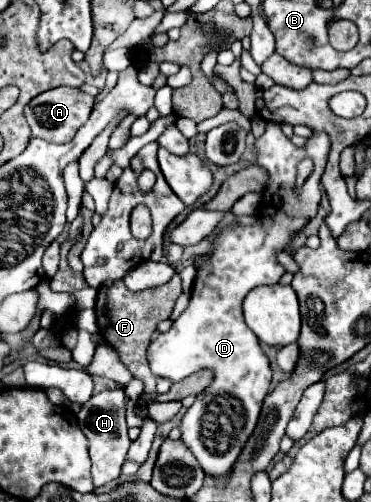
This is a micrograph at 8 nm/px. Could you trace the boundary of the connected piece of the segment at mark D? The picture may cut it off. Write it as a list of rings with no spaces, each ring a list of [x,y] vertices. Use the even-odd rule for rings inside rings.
[[[267,123],[265,133],[257,137],[253,145],[257,165],[269,175],[269,183],[259,205],[259,221],[253,225],[227,225],[215,235],[213,249],[197,265],[187,309],[167,333],[157,335],[147,351],[153,375],[167,378],[173,383],[201,369],[213,371],[213,383],[195,397],[195,407],[187,409],[179,425],[183,431],[183,443],[193,451],[203,471],[213,477],[225,477],[231,471],[235,459],[257,425],[263,399],[271,385],[269,359],[263,353],[255,333],[251,333],[243,321],[243,299],[257,285],[279,283],[281,275],[285,273],[283,265],[277,261],[277,253],[285,251],[293,237],[303,233],[307,223],[317,215],[321,201],[321,175],[331,151],[331,139],[327,133],[313,133],[305,147],[295,147],[291,139],[283,135],[277,123]],[[305,155],[313,159],[315,169],[303,187],[297,189],[297,163]]]

